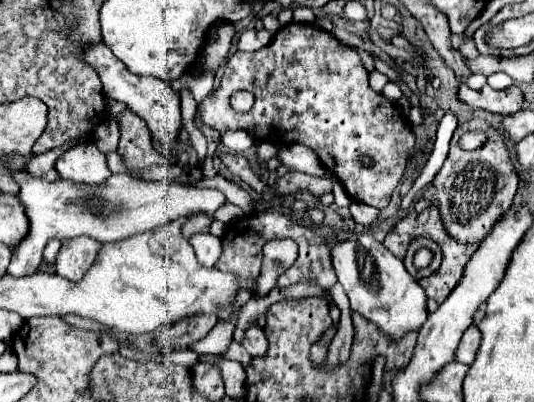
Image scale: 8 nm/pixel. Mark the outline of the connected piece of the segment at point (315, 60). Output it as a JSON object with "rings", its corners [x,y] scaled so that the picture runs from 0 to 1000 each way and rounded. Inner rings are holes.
{"rings":[[[543,57],[532,62],[513,87],[502,117],[479,132],[442,127],[423,157],[423,177],[416,187],[412,216],[404,226],[393,226],[382,241],[382,251],[371,256],[367,291],[382,311],[404,321],[408,331],[419,331],[427,321],[457,321],[487,351],[569,356],[584,366],[588,381],[599,391],[599,400],[637,445],[637,455],[648,465],[648,480],[663,500],[678,500],[704,520],[715,520],[730,505],[734,475],[749,460],[764,410],[764,391],[775,371],[775,336],[768,306],[749,286],[738,256],[723,251],[715,236],[693,221],[689,177],[682,172],[667,122],[652,112],[637,112],[629,92],[622,92],[596,62]],[[449,221],[461,221],[479,241],[472,271],[461,281],[442,281],[427,256],[431,236]],[[674,386],[693,386],[700,396],[697,420],[682,420],[670,405]]]}

